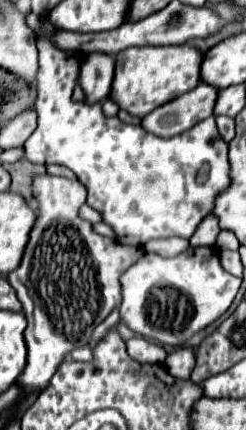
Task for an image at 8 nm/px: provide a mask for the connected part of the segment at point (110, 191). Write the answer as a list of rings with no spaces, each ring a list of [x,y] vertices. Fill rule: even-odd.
[[[42,21],[40,33],[38,33],[38,37],[36,37],[38,59],[40,59],[40,71],[38,71],[38,79],[36,79],[36,81],[38,81],[38,85],[36,85],[36,89],[38,89],[38,97],[36,97],[38,127],[36,127],[36,131],[28,137],[28,141],[26,141],[26,145],[24,145],[24,147],[26,147],[26,159],[28,159],[30,163],[38,163],[38,165],[58,163],[58,165],[66,165],[68,169],[72,169],[72,171],[76,173],[76,177],[78,177],[78,179],[86,185],[86,189],[88,189],[88,199],[86,199],[86,203],[88,203],[92,209],[100,211],[102,221],[114,229],[116,241],[118,241],[120,245],[128,245],[128,247],[136,245],[136,247],[142,247],[144,243],[152,241],[152,239],[164,239],[164,237],[184,237],[184,239],[190,239],[190,237],[194,235],[196,227],[200,225],[200,221],[212,211],[216,195],[222,193],[222,191],[228,187],[228,183],[230,183],[228,145],[226,145],[226,141],[220,137],[220,133],[218,133],[218,129],[216,129],[216,121],[214,121],[214,117],[210,117],[210,119],[198,123],[196,127],[192,127],[190,131],[186,131],[186,133],[182,133],[182,135],[176,135],[176,137],[170,137],[170,139],[160,139],[160,137],[156,137],[156,135],[152,135],[152,133],[148,133],[148,131],[144,131],[142,125],[122,123],[117,116],[106,117],[102,111],[102,103],[88,105],[84,102],[72,101],[72,91],[74,91],[74,87],[78,85],[78,73],[80,73],[80,65],[82,65],[82,61],[80,61],[80,53],[58,49],[58,47],[50,41],[50,35],[56,33],[56,31],[58,31],[58,27],[54,27],[50,21]]]

